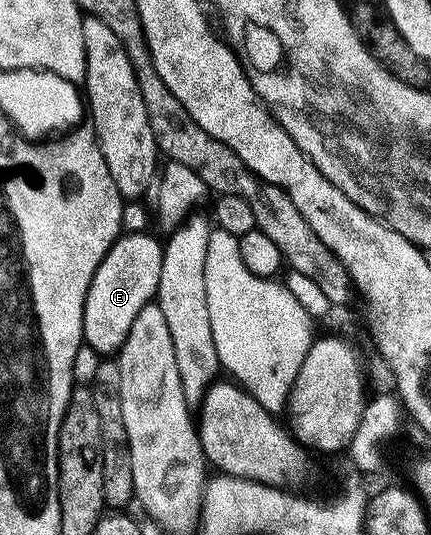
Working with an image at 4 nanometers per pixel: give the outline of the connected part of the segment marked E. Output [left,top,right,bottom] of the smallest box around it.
[85,233,165,357]

